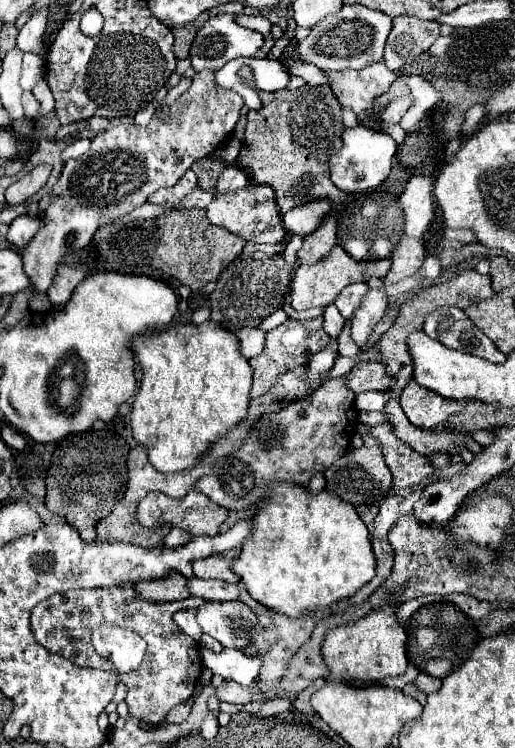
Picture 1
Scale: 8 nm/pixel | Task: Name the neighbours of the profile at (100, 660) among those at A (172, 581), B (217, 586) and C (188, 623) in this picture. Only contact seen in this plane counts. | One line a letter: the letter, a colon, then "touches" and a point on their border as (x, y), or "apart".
A: touches (155, 601)
B: touches (198, 596)
C: touches (182, 629)

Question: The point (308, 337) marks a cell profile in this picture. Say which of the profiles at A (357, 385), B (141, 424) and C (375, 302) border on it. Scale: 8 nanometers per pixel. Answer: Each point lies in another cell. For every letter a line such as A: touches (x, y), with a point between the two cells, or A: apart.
A: apart
B: touches (251, 379)
C: apart

